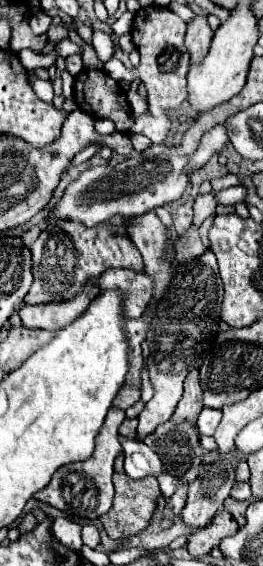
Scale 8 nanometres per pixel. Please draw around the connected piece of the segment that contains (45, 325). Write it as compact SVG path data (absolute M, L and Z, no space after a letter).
M98 278L88 280L84 290L76 294L72 300L62 300L62 302L52 302L52 304L24 304L20 308L20 318L22 324L28 328L42 328L42 330L58 330L66 326L72 316L80 314L86 310L88 302L100 292Z

